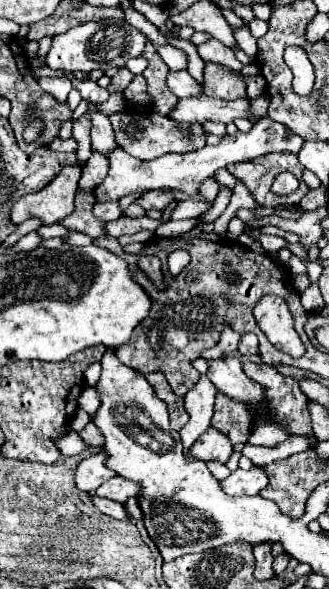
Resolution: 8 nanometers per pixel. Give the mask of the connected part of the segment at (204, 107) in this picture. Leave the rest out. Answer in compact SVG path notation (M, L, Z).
M206 94L200 96L190 96L190 98L180 98L178 104L170 110L168 118L176 122L222 122L228 124L234 118L246 118L248 112L248 100L216 100L208 98Z

